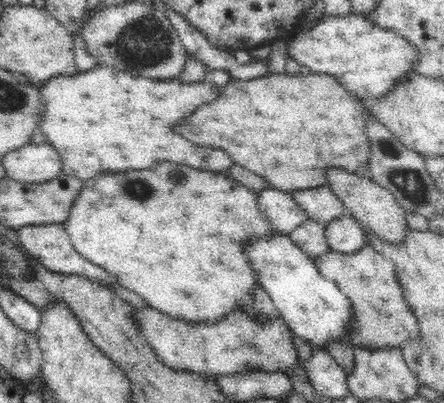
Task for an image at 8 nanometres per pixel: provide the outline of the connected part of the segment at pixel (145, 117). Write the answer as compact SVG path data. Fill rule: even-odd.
M96 65L72 76L53 76L40 89L46 112L37 129L46 137L46 143L60 152L61 160L65 161L63 174L84 182L110 172L154 168L162 163L158 160L212 173L224 173L233 167L226 152L196 146L172 132L172 126L192 116L200 104L221 95L221 87L207 77L191 83L177 79L157 81Z

